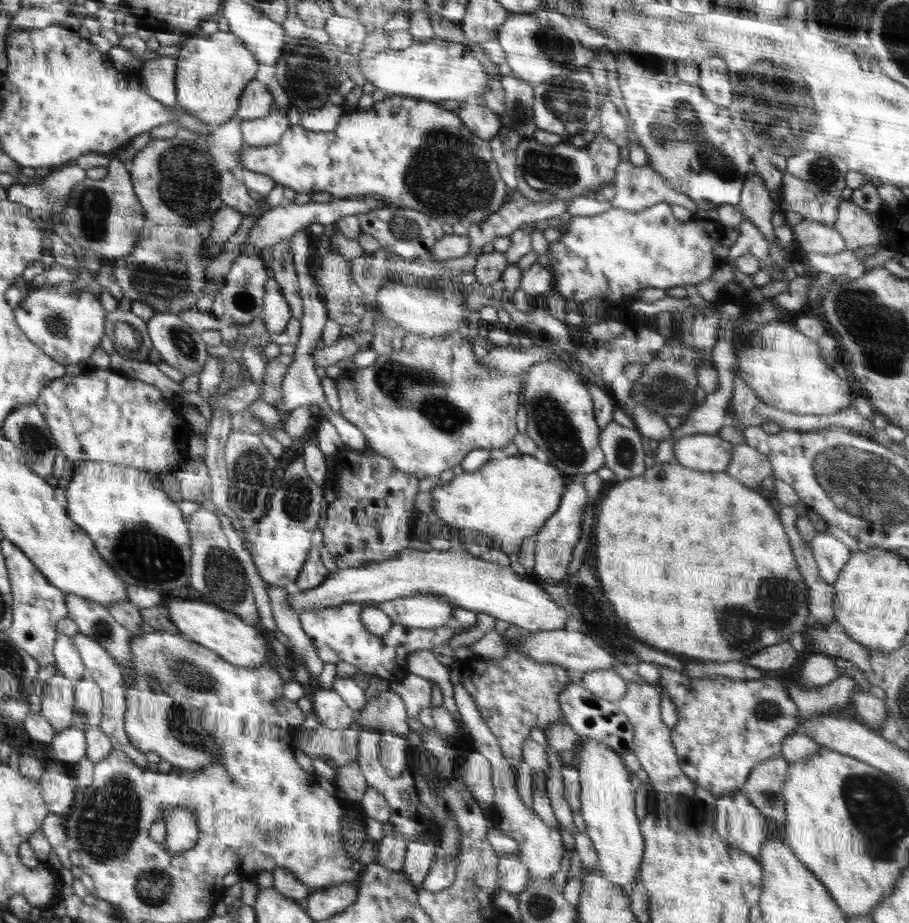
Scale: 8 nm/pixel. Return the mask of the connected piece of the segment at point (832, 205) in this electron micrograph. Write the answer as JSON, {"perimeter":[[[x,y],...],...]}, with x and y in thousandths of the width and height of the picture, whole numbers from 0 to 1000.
{"perimeter":[[[861,187],[859,215],[855,224],[881,232],[884,237],[916,245],[922,220],[927,211],[905,207],[892,197]]]}

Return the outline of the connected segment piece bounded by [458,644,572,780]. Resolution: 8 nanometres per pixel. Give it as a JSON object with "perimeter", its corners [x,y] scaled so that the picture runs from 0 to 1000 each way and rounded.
{"perimeter":[[[557,698],[557,701],[559,704],[554,714],[546,715],[521,709],[517,713],[504,715],[504,719],[508,741],[515,749],[516,755],[521,757],[532,782],[547,800],[552,817],[561,827],[568,845],[568,831],[570,827],[575,824],[574,805],[582,800],[583,792],[586,789],[593,789],[600,793],[605,785],[614,781],[620,781],[616,762],[614,761],[614,752],[629,738],[625,733],[625,726],[619,722],[592,717],[573,706],[569,706],[560,698]]]}

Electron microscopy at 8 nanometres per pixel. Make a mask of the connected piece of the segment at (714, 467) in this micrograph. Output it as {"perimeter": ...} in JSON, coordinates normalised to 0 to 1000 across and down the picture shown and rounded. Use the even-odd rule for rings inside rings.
{"perimeter":[[[763,470],[747,475],[740,483],[743,498],[755,507],[772,511],[798,511],[803,503],[806,481],[796,478],[791,470]]]}

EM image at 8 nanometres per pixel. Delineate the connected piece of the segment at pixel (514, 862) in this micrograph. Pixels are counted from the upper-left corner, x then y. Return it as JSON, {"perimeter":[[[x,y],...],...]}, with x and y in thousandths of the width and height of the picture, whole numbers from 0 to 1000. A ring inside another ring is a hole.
{"perimeter":[[[551,925],[547,934],[547,941],[549,962],[557,964],[560,969],[570,969],[574,966],[583,952],[580,938],[572,934],[572,928],[570,926]]]}

